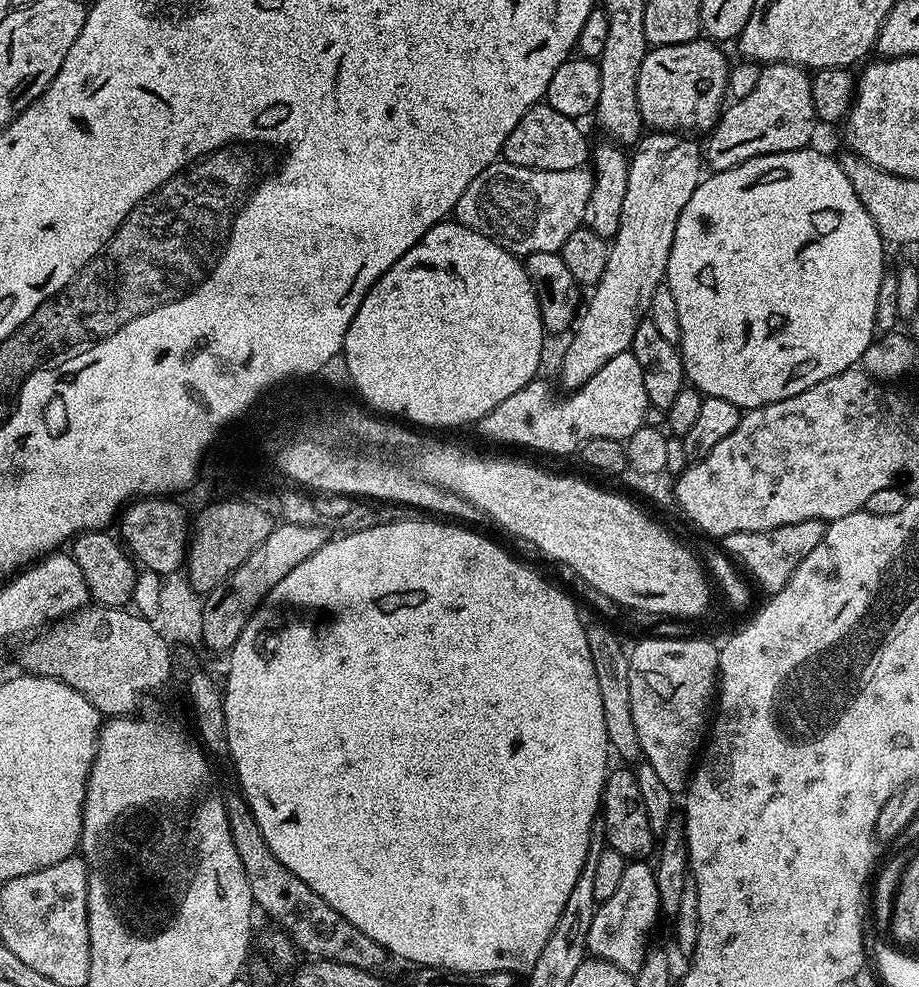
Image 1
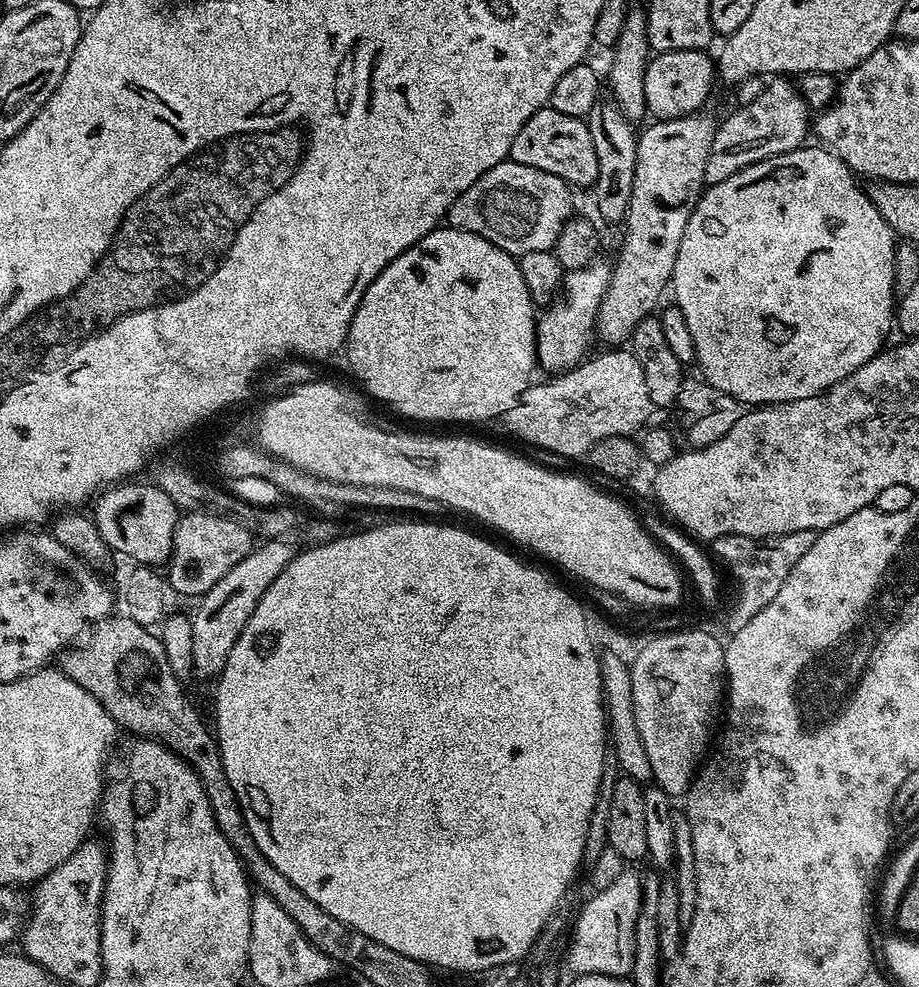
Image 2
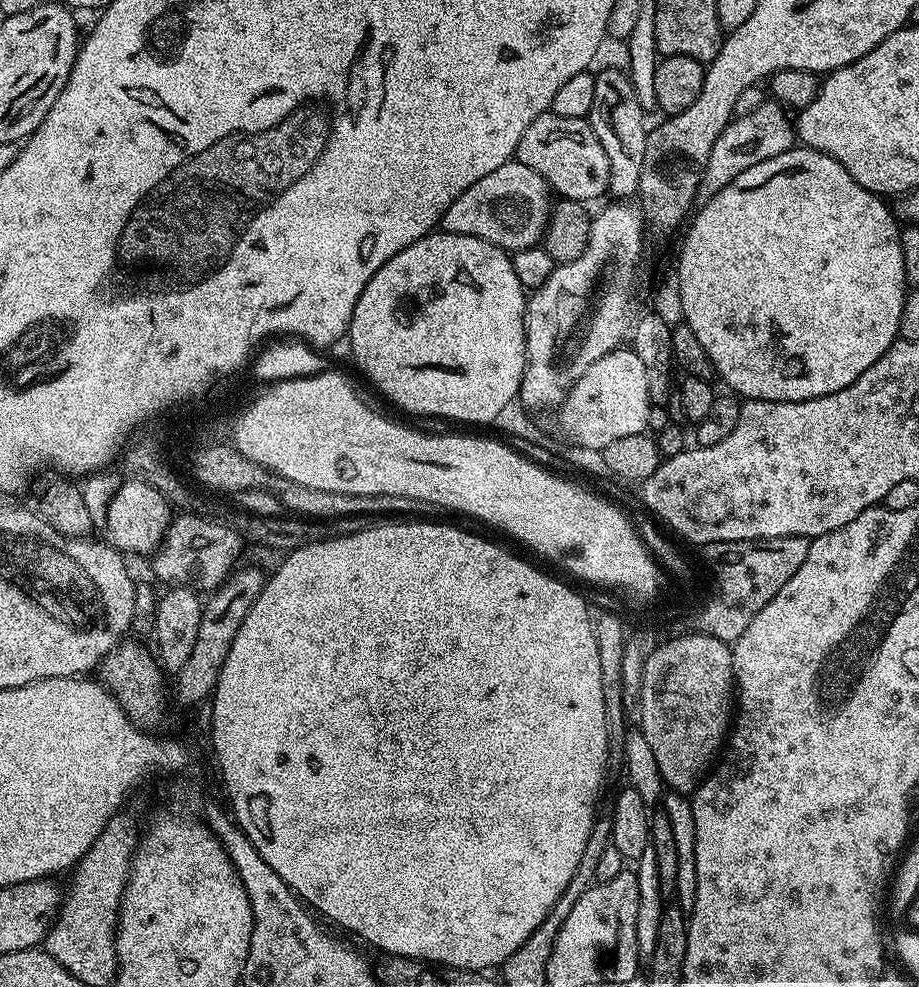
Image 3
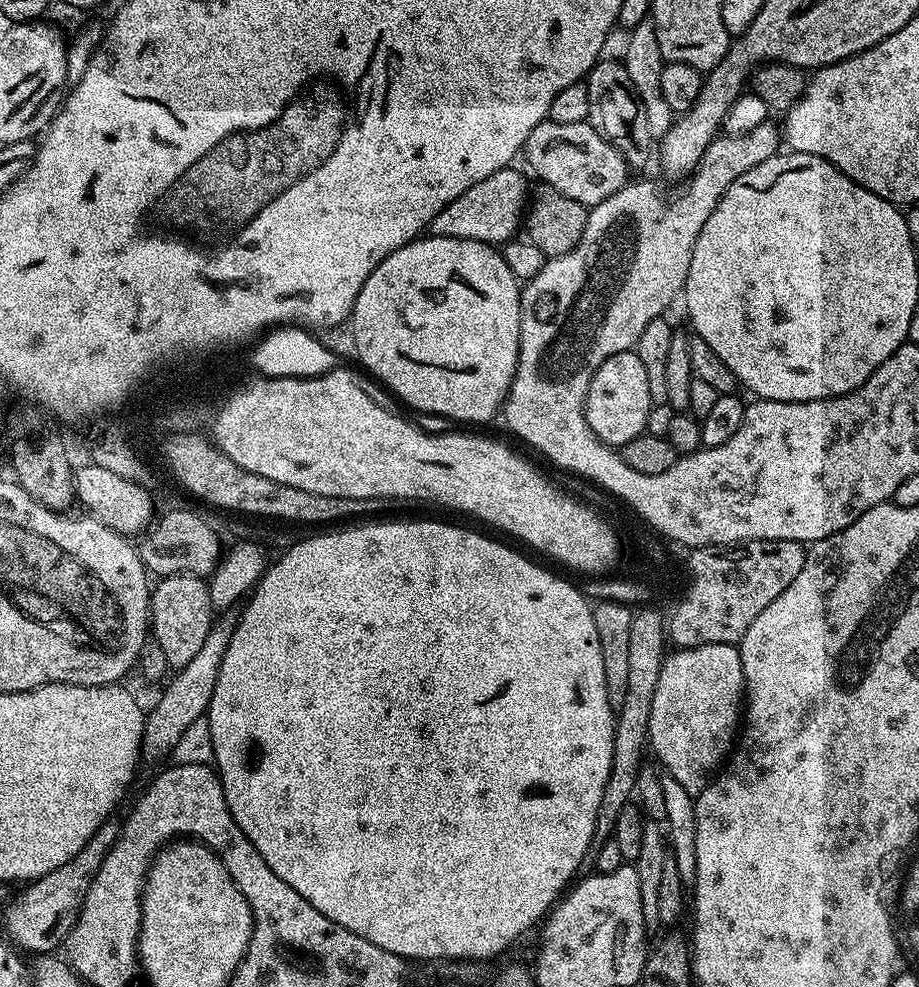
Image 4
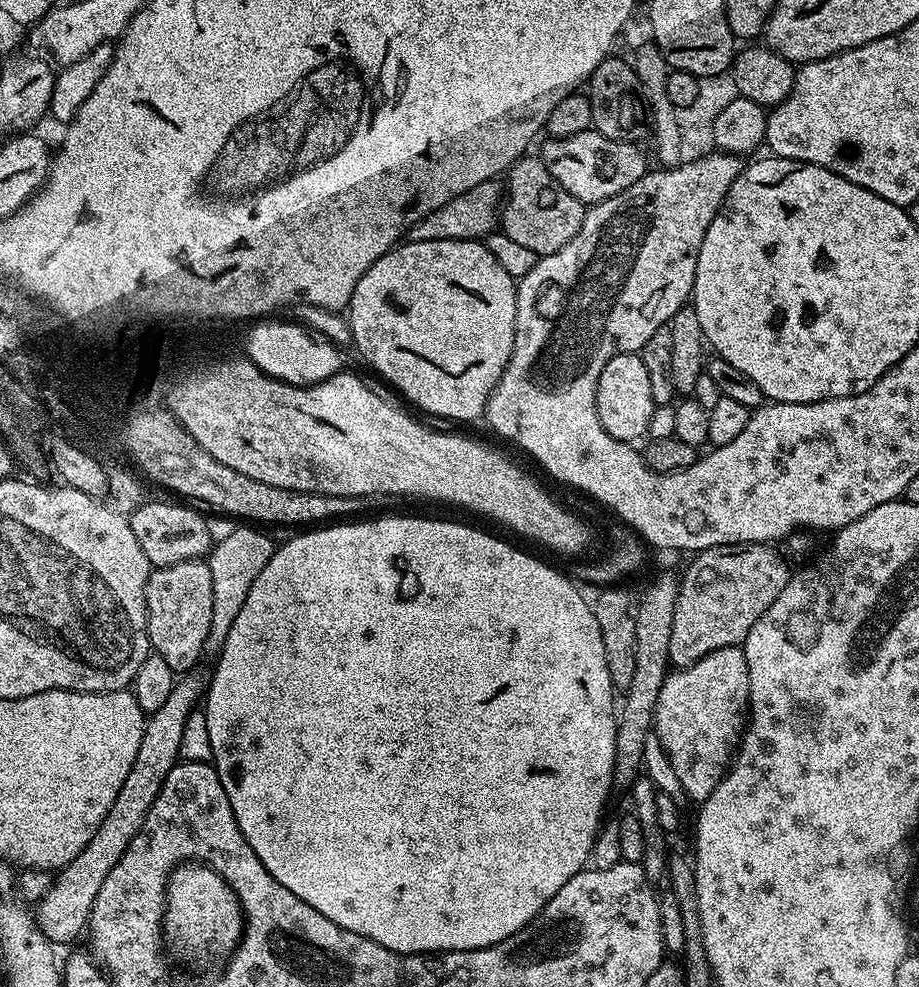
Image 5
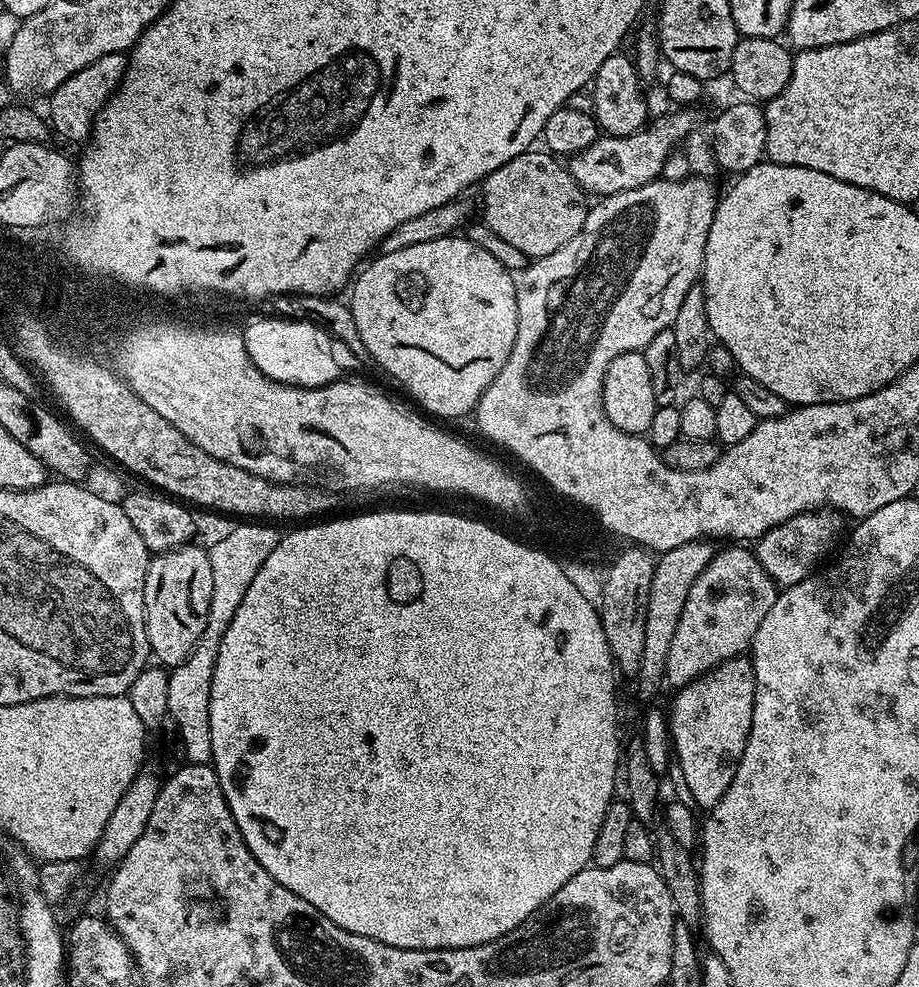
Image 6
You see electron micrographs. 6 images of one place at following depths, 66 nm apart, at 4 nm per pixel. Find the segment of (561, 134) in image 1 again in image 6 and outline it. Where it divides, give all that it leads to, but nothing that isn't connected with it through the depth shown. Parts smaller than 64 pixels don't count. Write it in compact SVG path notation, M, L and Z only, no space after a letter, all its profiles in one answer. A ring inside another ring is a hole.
M672 110L660 116L638 132L627 134L604 134L593 144L575 153L570 160L570 171L573 179L580 184L585 193L596 198L612 196L622 190L634 190L646 186L646 182L661 179L663 164L675 153L680 143L692 132L692 116L688 110Z

